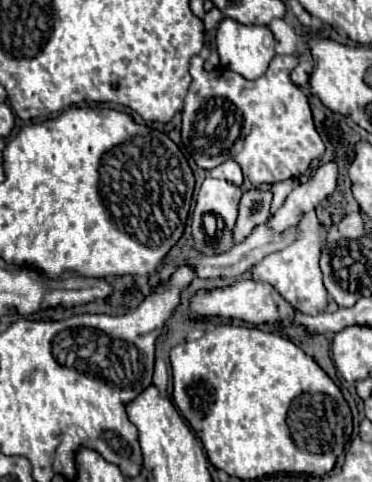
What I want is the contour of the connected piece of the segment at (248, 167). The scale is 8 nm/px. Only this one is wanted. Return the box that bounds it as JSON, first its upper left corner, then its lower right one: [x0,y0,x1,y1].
[182,55,324,185]

